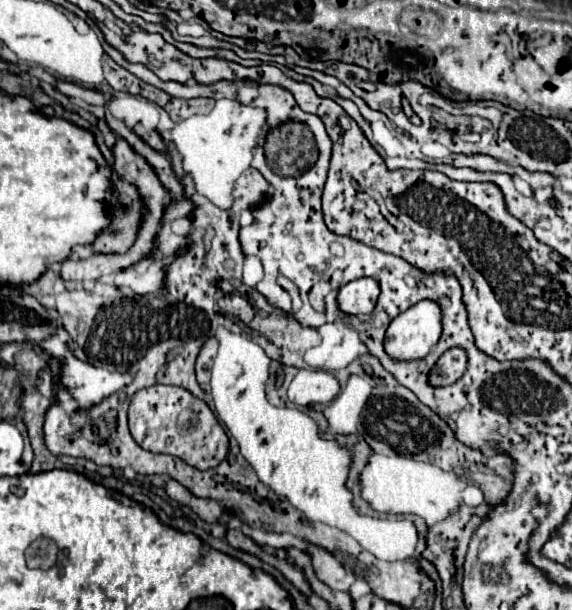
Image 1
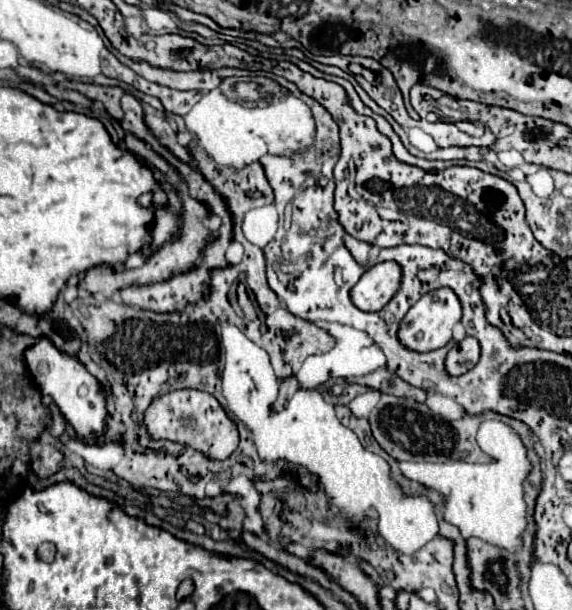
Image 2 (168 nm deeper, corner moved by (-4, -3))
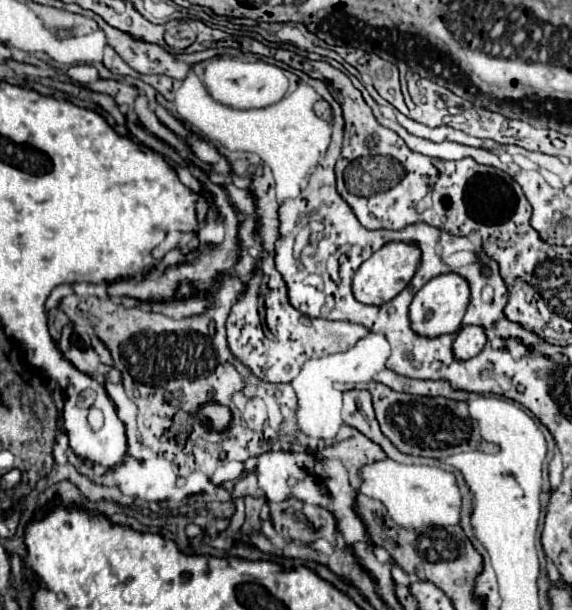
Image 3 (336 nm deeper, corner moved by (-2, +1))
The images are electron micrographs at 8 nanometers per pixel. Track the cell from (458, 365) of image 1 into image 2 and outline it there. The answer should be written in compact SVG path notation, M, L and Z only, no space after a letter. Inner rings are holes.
M464 337L458 345L454 345L448 351L446 371L450 375L454 375L454 377L464 375L464 373L468 373L478 363L478 357L480 357L478 341L474 337Z

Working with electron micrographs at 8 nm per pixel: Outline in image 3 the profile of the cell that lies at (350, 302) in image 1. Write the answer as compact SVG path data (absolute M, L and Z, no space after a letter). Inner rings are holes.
M390 241L382 249L374 251L368 261L364 261L352 281L354 297L364 305L384 305L394 299L402 289L406 289L420 265L420 247L416 243Z

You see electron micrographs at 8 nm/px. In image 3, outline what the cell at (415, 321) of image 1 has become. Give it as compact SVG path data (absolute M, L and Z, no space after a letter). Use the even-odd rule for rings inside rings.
M442 273L434 279L430 279L412 299L410 305L410 321L412 329L418 335L426 337L438 337L444 333L456 333L460 329L462 317L466 313L466 307L470 303L470 287L466 279L458 273Z

